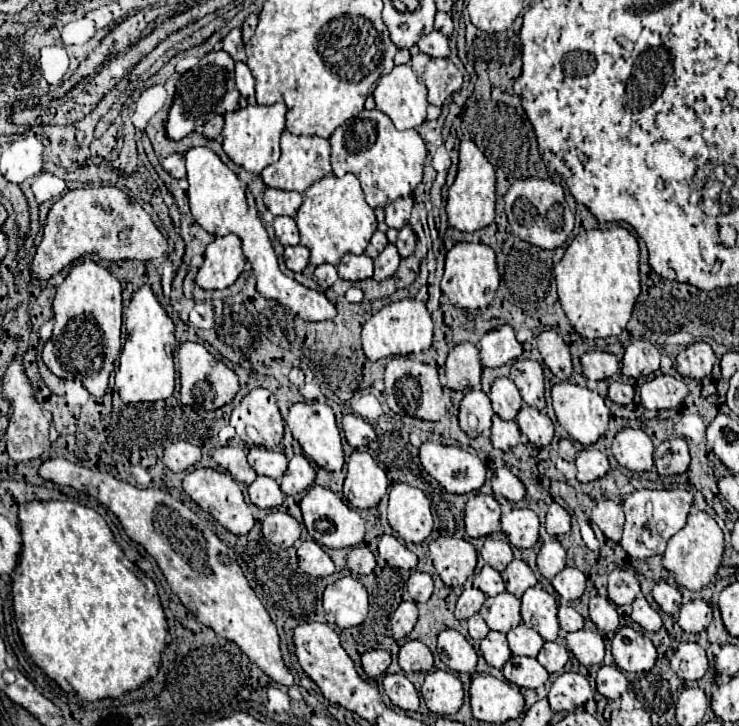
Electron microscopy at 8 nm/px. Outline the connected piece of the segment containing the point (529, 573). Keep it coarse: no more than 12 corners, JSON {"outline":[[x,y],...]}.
{"outline":[[514,559],[504,571],[506,589],[522,597],[536,585],[536,575],[522,559]]}

